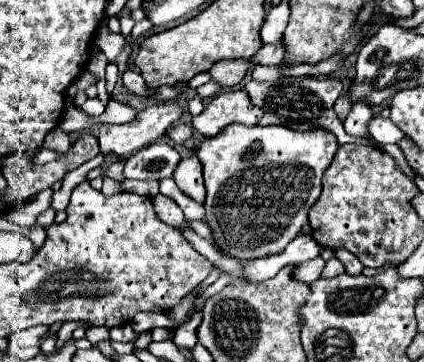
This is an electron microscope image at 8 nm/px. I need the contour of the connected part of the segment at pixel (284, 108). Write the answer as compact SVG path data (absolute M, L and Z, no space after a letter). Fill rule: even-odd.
M280 77L276 81L258 83L248 81L244 91L250 97L250 103L264 111L264 117L258 125L284 125L294 131L312 131L326 129L332 131L338 139L338 145L344 143L360 143L360 139L352 139L338 121L334 113L334 103L342 95L342 83L338 79L316 79L316 77Z

